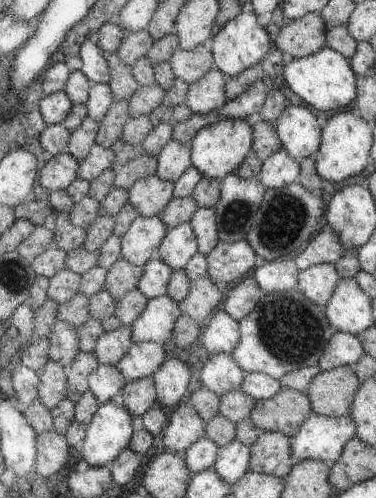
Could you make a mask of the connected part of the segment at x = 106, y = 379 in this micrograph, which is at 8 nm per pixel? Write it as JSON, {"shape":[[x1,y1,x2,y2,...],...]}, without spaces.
{"shape":[[98,364,95,370,87,377,88,391,99,404,106,403,120,391,127,381,108,364]]}

